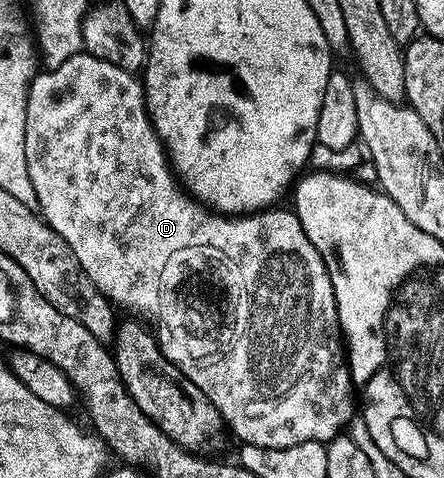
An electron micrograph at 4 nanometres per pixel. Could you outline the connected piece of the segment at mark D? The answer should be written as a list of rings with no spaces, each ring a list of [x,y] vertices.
[[[82,53],[71,57],[65,65],[60,66],[54,71],[46,70],[44,73],[38,74],[33,84],[29,87],[29,100],[27,101],[27,141],[25,142],[27,149],[27,169],[31,173],[31,185],[35,186],[37,199],[37,207],[46,223],[56,235],[63,237],[63,241],[67,241],[69,248],[75,253],[75,257],[79,261],[79,265],[85,271],[85,275],[89,278],[98,290],[105,294],[106,299],[110,303],[121,307],[125,311],[130,311],[130,316],[136,317],[138,320],[144,321],[157,336],[157,345],[167,357],[167,361],[171,361],[179,368],[187,378],[192,381],[200,391],[211,401],[211,405],[215,405],[215,409],[221,414],[224,426],[229,427],[242,440],[240,441],[246,447],[258,447],[259,449],[287,449],[295,445],[303,445],[304,443],[323,443],[330,444],[334,439],[342,434],[341,431],[353,419],[353,391],[355,392],[355,384],[353,381],[353,373],[347,362],[347,344],[343,338],[341,330],[341,322],[339,321],[339,309],[335,301],[335,289],[331,285],[331,277],[327,265],[323,261],[323,257],[315,249],[315,245],[311,245],[311,241],[307,237],[307,233],[301,224],[301,218],[292,210],[279,211],[280,209],[270,209],[258,211],[256,214],[244,214],[240,217],[230,217],[226,214],[218,214],[216,211],[205,206],[204,203],[198,203],[184,186],[179,182],[178,176],[175,174],[171,160],[166,152],[164,142],[158,137],[156,129],[153,127],[153,120],[149,118],[149,112],[145,106],[145,84],[132,71],[124,71],[115,65],[111,65],[107,61],[95,58],[94,55]]]

